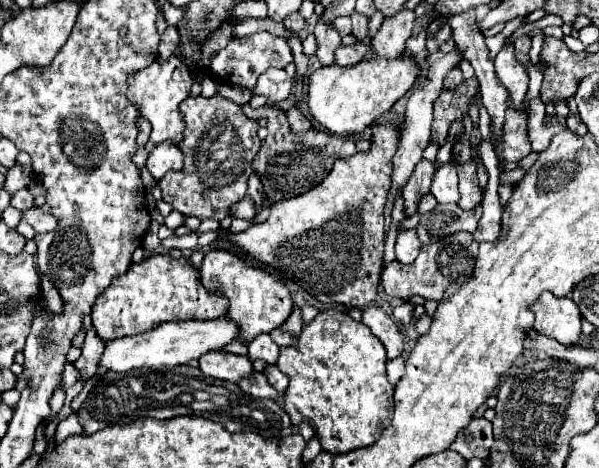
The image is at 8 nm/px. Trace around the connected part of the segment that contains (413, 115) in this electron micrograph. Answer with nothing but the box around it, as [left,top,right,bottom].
[390,50,460,194]

